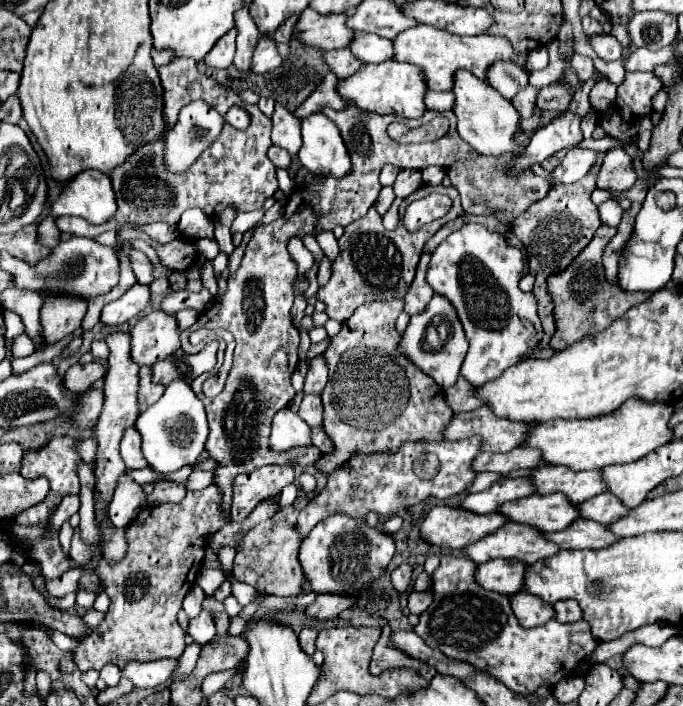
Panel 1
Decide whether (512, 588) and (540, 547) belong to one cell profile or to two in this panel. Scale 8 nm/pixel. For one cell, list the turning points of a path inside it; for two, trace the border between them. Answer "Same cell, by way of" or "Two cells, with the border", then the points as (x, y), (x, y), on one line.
Two cells, with the border (477, 565), (498, 558), (516, 559), (520, 562), (525, 562), (527, 565)

